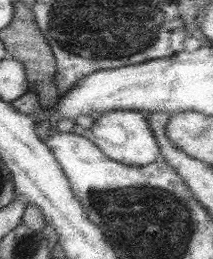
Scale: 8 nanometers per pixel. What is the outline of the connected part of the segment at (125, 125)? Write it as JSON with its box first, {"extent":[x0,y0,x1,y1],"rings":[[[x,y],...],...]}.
{"extent":[82,110,160,166],"rings":[[[114,110],[102,116],[96,116],[88,130],[82,130],[82,136],[90,140],[106,158],[126,164],[126,166],[144,166],[152,164],[154,158],[160,154],[160,146],[154,140],[146,114],[130,112],[130,110]]]}

